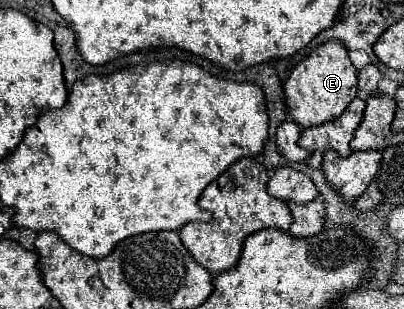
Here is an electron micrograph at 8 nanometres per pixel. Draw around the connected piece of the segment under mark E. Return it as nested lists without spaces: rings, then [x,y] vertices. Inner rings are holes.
[[[329,40],[317,46],[303,62],[299,62],[283,84],[285,106],[293,122],[301,128],[321,126],[343,114],[349,102],[357,96],[357,70],[353,68],[345,46],[339,40]]]

